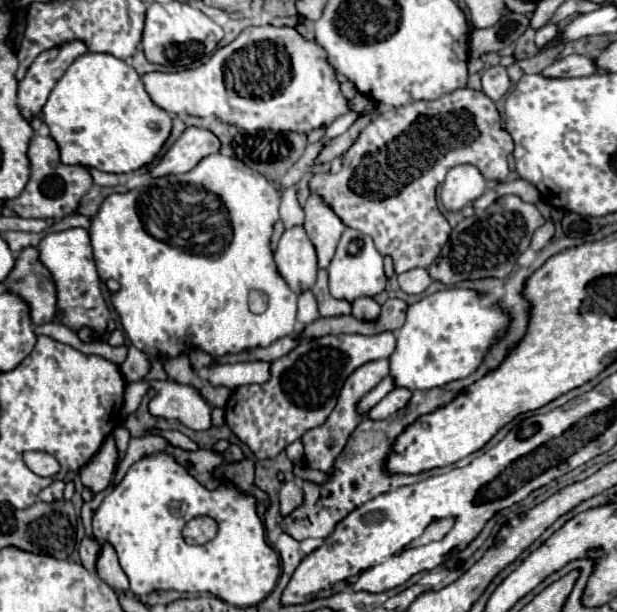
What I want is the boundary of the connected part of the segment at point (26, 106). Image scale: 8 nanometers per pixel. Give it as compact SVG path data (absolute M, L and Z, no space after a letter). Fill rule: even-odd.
M66 43L64 47L44 51L34 59L32 69L28 69L26 77L18 83L18 111L28 123L42 115L42 107L56 81L66 73L72 61L86 51L84 43Z

